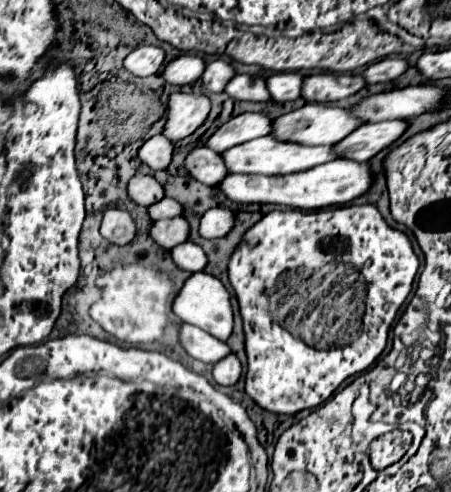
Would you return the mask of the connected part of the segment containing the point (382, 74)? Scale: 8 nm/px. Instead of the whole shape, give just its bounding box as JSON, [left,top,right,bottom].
[360,58,406,84]

